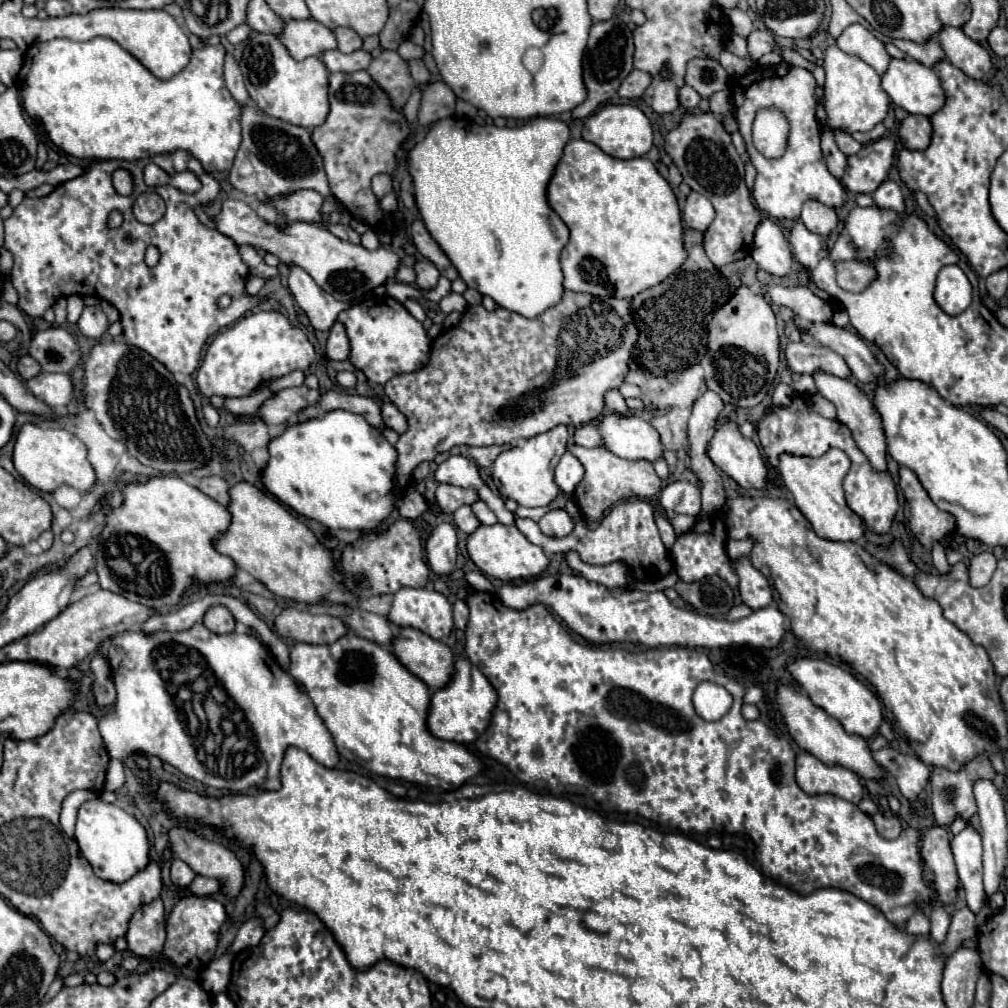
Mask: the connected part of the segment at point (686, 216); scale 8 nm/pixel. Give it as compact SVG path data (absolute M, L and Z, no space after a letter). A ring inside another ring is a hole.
M691 192L687 196L685 208L683 208L683 220L685 220L685 224L689 228L693 228L693 230L705 232L709 228L709 224L713 222L713 218L715 218L713 204L703 194Z

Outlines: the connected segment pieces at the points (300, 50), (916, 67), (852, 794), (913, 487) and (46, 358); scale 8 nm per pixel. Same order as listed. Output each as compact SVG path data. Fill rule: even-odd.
M283 20L283 32L277 38L295 60L337 48L335 34L315 20Z
M891 58L885 74L881 76L881 86L889 94L889 98L909 114L931 116L943 106L943 90L939 76L933 72L933 68L923 66L921 62L911 58Z
M801 752L795 758L795 778L803 792L807 794L833 794L847 802L859 804L863 796L863 786L859 776L845 766L829 766L809 752Z
M905 466L899 468L899 488L911 508L909 528L925 550L931 550L933 544L955 532L955 516L939 510L921 486L919 478Z
M47 328L31 336L29 356L41 364L43 372L71 372L81 352L65 328Z

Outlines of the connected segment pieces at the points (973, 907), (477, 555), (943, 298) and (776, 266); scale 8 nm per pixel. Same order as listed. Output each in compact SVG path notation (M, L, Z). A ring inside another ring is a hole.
M971 822L953 836L951 848L957 864L957 874L961 886L965 888L967 906L973 914L979 914L987 904L987 894L983 888L983 844L981 834Z
M499 522L493 526L481 524L475 532L471 532L467 538L467 552L469 552L469 558L483 574L503 582L511 582L519 578L523 580L537 578L549 564L549 558L539 546L531 544L515 526L505 526Z
M945 266L939 271L935 300L947 314L959 314L971 304L971 284L959 266Z
M767 218L755 230L751 256L759 268L767 270L773 276L783 278L791 272L793 254L789 250L789 242L785 240L779 226Z

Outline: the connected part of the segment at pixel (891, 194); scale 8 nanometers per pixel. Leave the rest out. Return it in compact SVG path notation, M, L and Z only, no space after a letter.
M885 180L885 182L873 192L873 200L875 200L877 206L891 208L891 210L895 210L895 212L899 212L899 214L905 210L901 188L899 188L897 182L893 182L893 180Z

